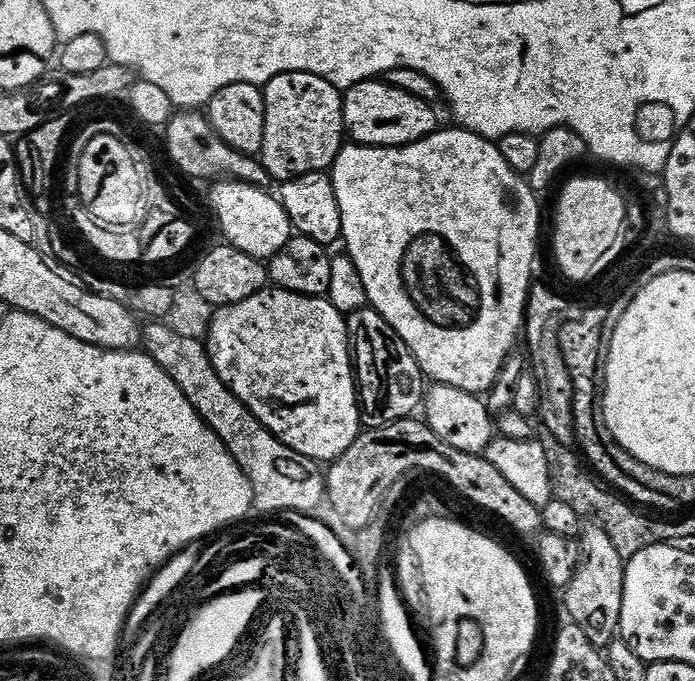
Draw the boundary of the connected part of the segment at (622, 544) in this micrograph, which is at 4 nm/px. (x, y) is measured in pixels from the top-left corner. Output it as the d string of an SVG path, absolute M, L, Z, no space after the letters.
M541 427L538 441L546 452L553 497L568 503L573 510L578 510L581 521L597 524L602 530L606 530L610 542L614 542L614 547L625 562L634 558L638 550L646 550L646 546L666 544L677 539L676 524L672 521L675 519L651 520L650 517L643 516L648 514L641 511L639 507L633 506L627 499L613 494L603 483L593 479L589 469L582 463L581 457L569 445L558 442L554 434L550 434L550 430Z

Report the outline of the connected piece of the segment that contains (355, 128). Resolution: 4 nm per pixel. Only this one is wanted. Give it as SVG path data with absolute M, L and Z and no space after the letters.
M383 79L364 80L343 93L344 97L344 130L355 143L367 144L370 148L401 148L413 144L430 133L437 131L436 108L427 104L422 98L414 98L414 94L406 94L398 86L385 82Z

